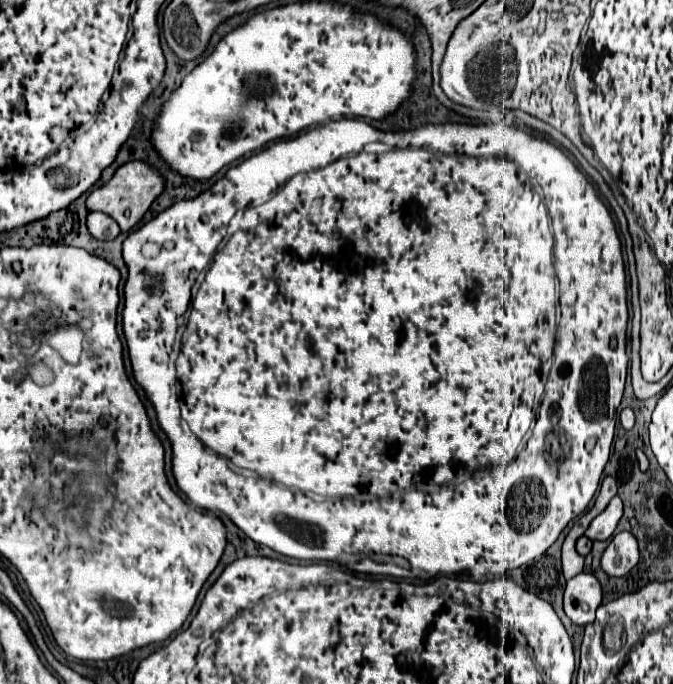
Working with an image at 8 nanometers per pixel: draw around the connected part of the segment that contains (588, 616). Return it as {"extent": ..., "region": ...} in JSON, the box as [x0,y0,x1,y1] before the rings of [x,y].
{"extent":[563,573,601,625],"region":[[[579,573],[567,581],[563,605],[565,615],[575,625],[587,625],[595,621],[595,609],[601,605],[601,585],[591,573]]]}

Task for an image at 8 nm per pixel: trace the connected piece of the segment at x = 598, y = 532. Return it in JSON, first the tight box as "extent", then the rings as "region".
{"extent":[587,495,623,541],"region":[[[615,495],[613,499],[611,499],[611,503],[605,507],[605,511],[603,513],[599,513],[593,521],[591,521],[591,525],[587,527],[587,537],[591,539],[591,541],[595,541],[595,539],[609,539],[611,535],[613,535],[613,531],[615,531],[615,527],[617,527],[617,523],[619,523],[619,519],[621,519],[621,515],[623,515],[623,503],[621,503],[621,499]]]}

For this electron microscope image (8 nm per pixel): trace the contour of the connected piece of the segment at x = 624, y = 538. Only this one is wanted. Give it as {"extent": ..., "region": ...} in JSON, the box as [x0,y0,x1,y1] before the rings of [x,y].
{"extent":[601,531,639,577],"region":[[[629,531],[617,533],[601,557],[601,569],[611,577],[627,575],[639,561],[637,539]]]}

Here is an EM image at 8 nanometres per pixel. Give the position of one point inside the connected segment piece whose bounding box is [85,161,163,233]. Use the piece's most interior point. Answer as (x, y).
(127, 196)

